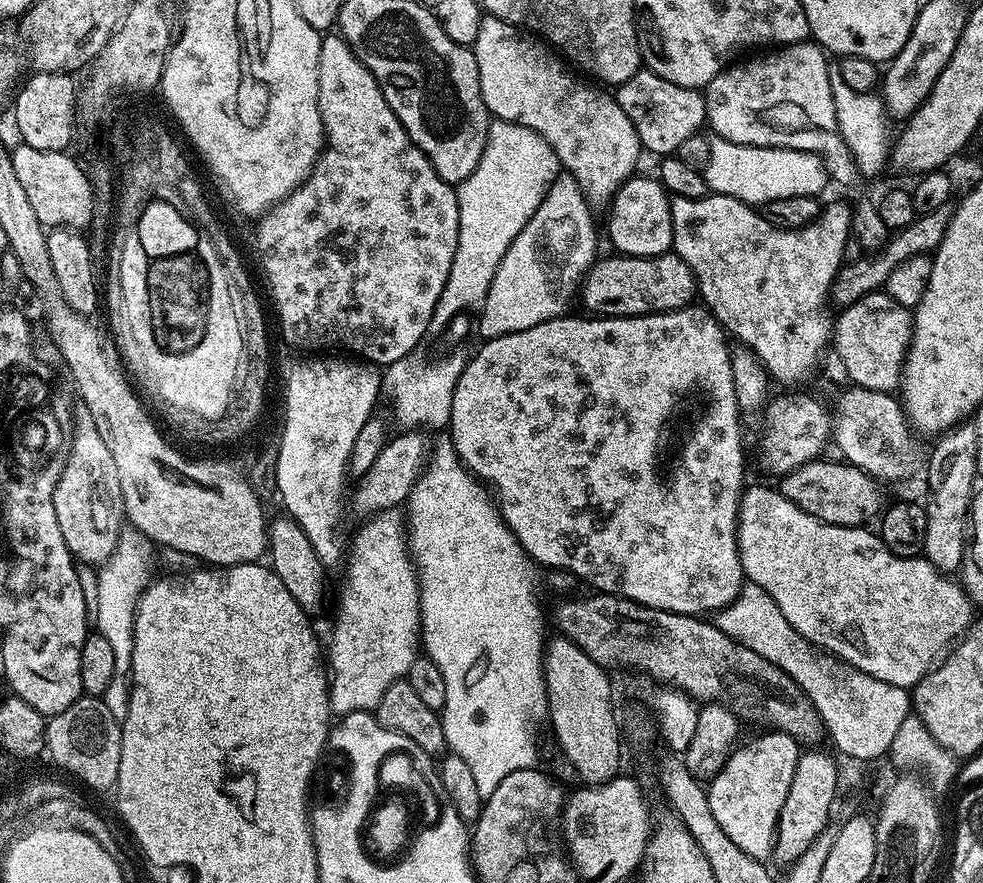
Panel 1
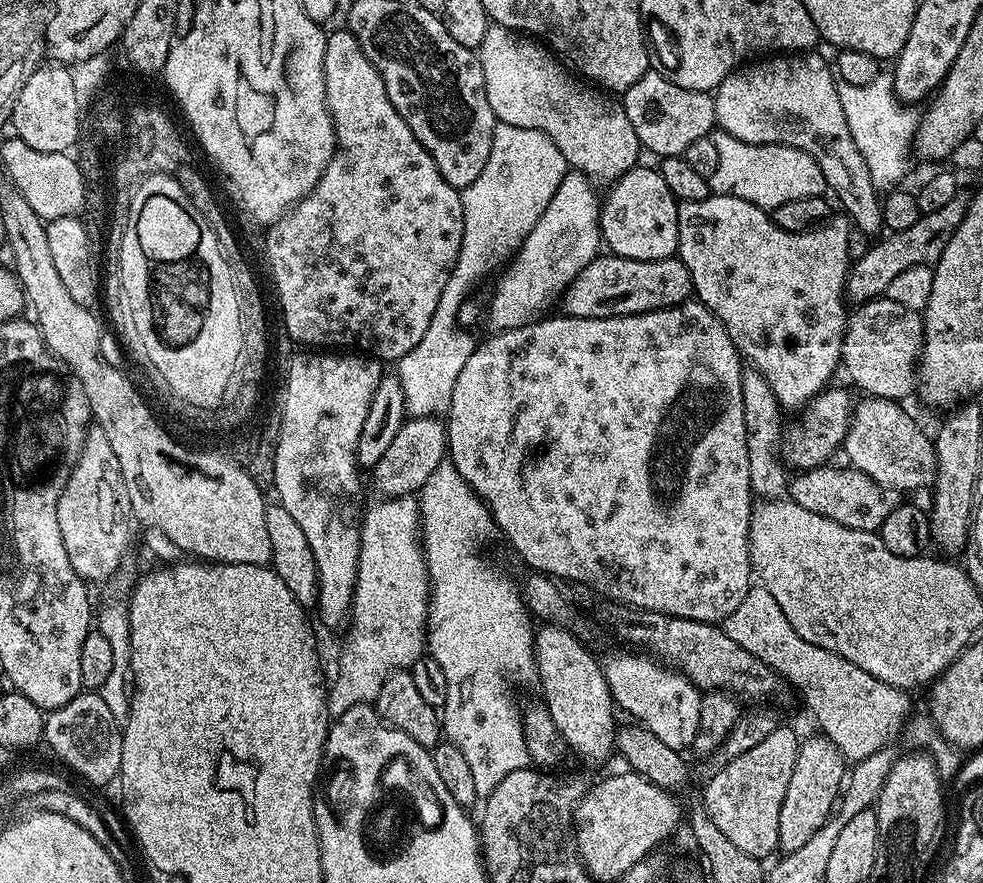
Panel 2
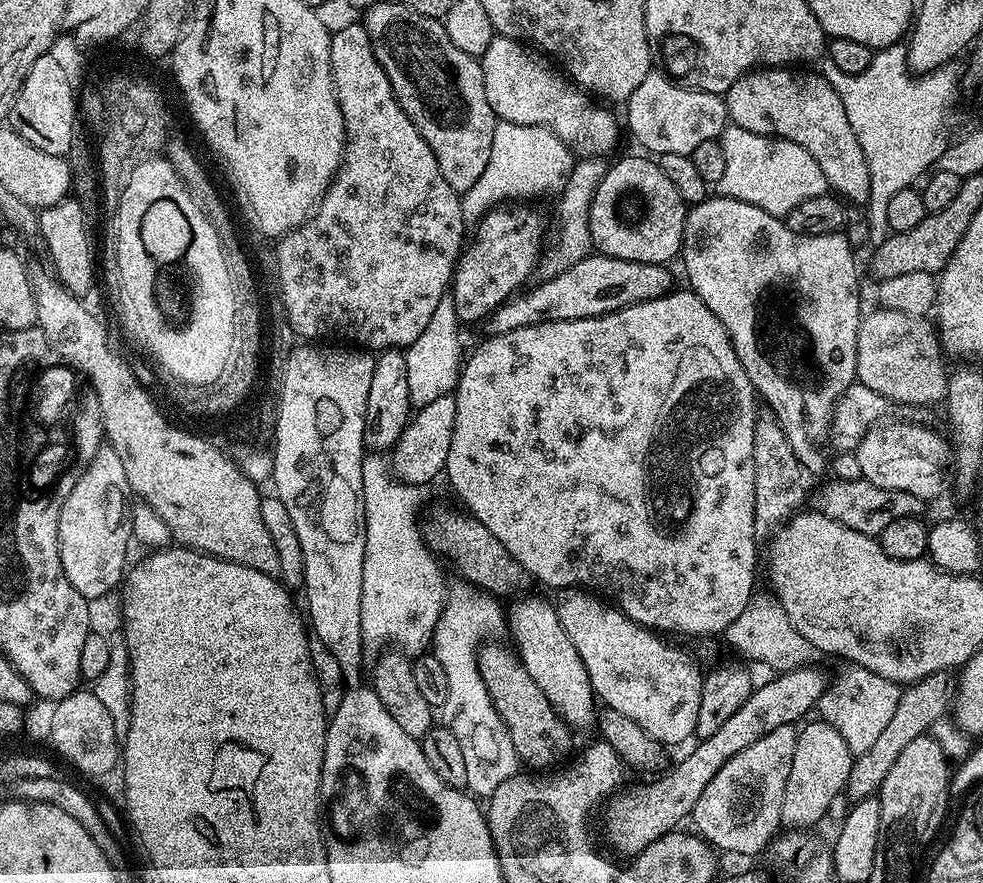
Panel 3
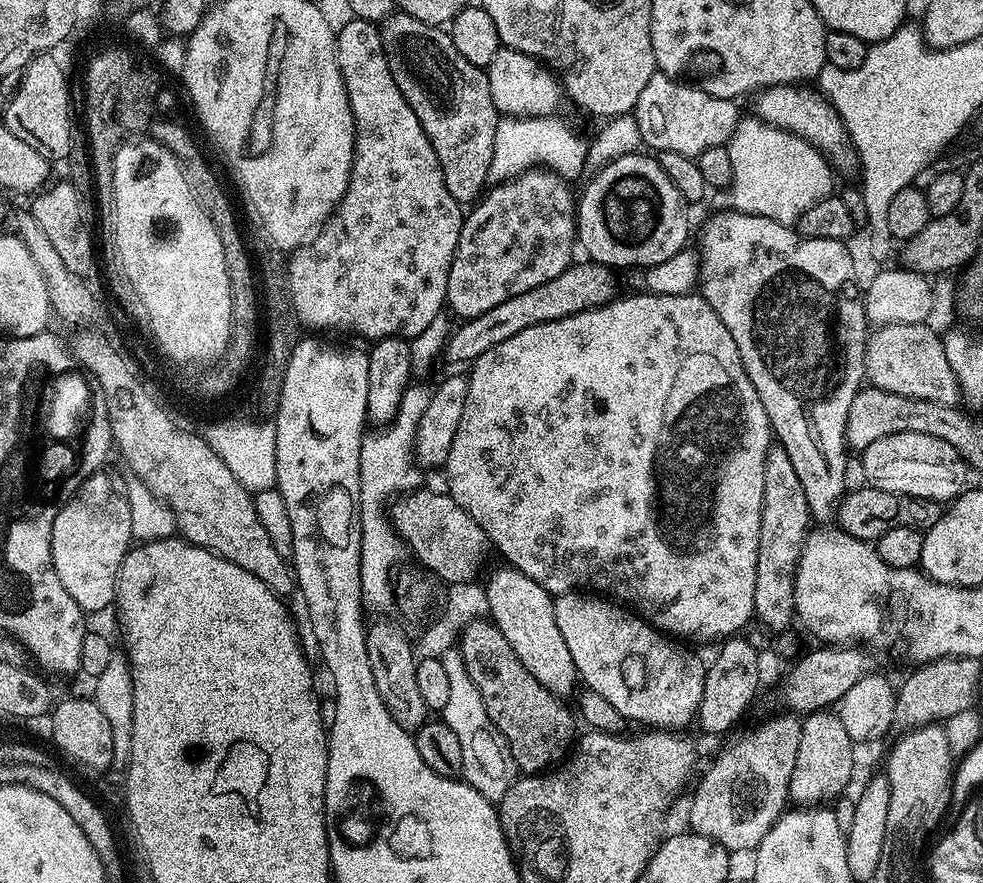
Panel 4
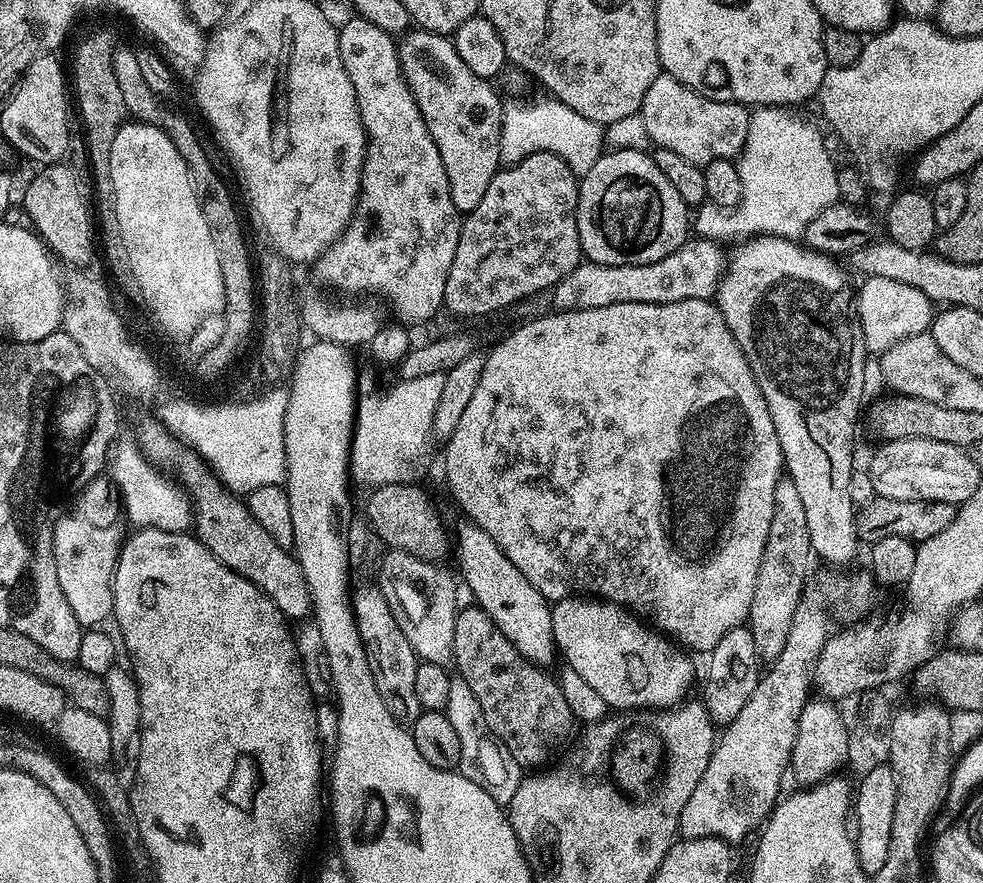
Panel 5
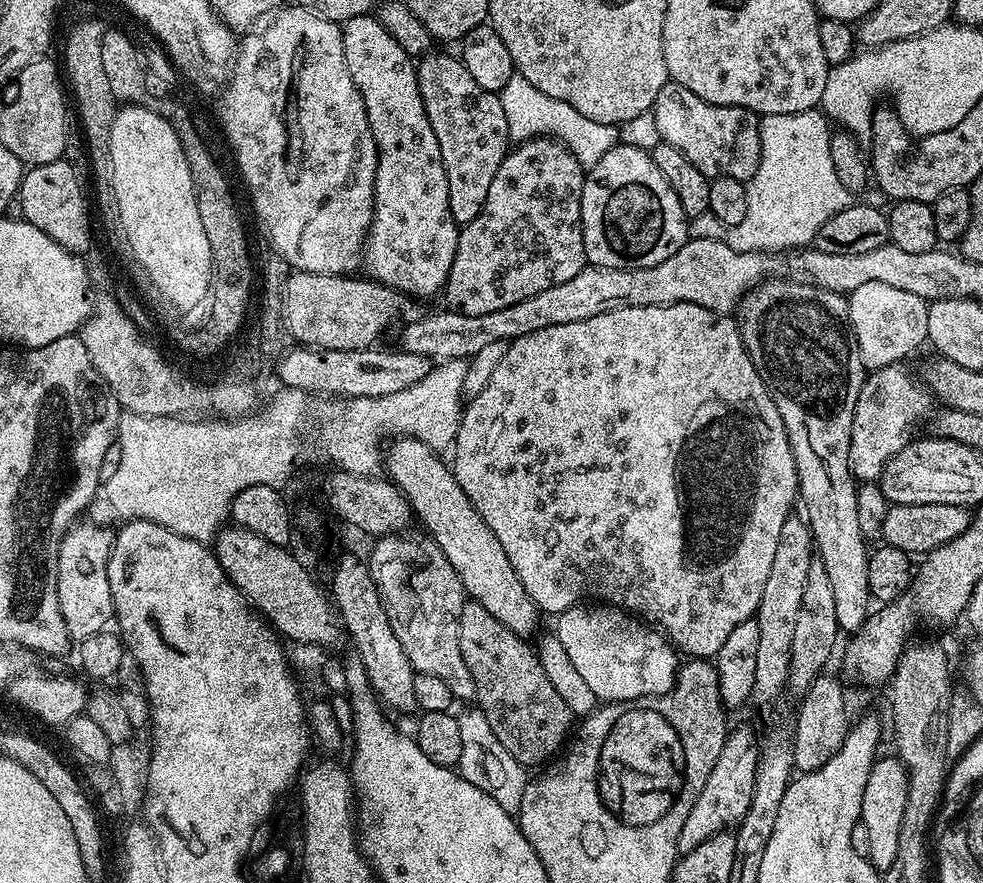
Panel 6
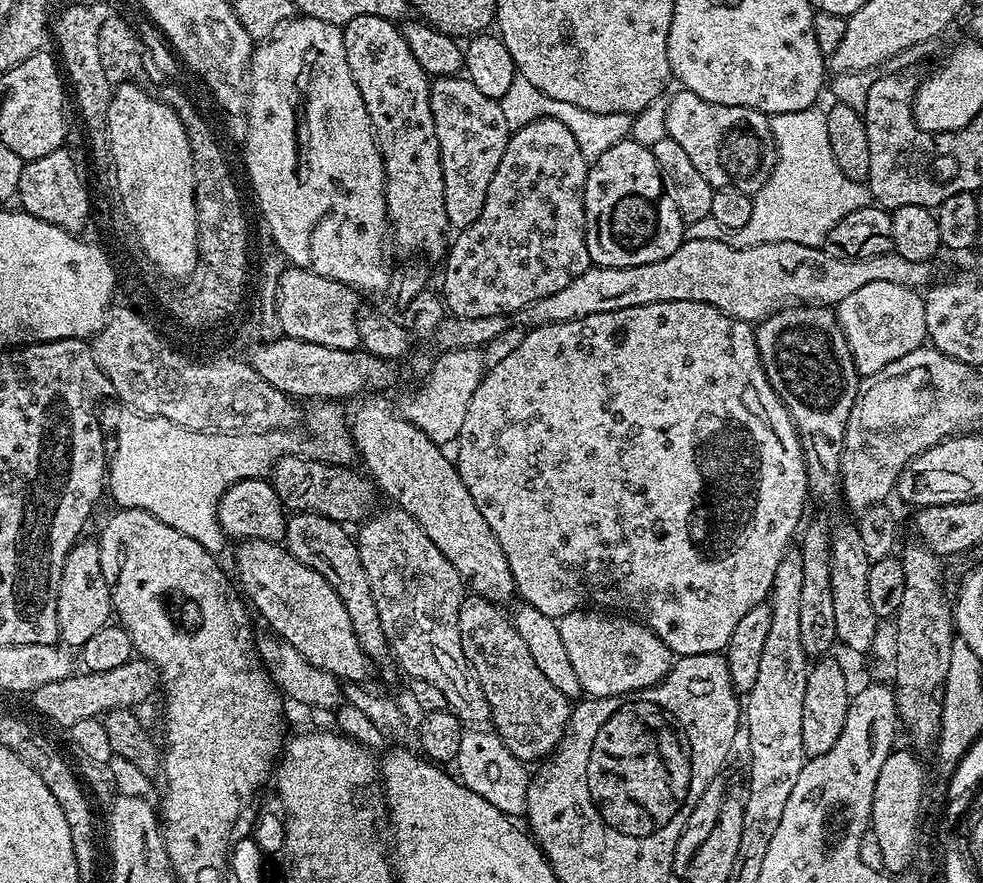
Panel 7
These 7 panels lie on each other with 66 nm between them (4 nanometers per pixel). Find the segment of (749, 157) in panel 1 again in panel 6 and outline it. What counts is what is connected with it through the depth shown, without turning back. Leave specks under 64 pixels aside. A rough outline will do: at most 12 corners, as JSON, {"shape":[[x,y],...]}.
{"shape":[[819,107],[760,116],[746,218],[691,239],[803,249],[854,202]]}

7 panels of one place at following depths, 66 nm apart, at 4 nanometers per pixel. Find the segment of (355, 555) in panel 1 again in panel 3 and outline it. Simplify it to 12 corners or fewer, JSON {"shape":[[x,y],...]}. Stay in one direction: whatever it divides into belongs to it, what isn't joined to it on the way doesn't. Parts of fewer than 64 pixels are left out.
{"shape":[[365,455],[362,638],[432,648],[448,584],[419,487]]}

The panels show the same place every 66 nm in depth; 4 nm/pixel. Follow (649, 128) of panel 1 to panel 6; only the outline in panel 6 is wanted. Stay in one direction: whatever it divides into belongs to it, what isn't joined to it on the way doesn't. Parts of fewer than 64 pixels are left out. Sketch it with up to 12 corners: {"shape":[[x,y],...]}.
{"shape":[[675,82],[652,113],[704,176],[752,179],[760,116]]}

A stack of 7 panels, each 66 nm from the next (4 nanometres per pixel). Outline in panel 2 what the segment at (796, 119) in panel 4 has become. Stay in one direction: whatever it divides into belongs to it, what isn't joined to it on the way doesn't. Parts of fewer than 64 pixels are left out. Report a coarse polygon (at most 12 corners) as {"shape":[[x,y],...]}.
{"shape":[[809,50],[745,63],[714,89],[719,131],[813,156],[851,227],[882,232],[874,186]]}

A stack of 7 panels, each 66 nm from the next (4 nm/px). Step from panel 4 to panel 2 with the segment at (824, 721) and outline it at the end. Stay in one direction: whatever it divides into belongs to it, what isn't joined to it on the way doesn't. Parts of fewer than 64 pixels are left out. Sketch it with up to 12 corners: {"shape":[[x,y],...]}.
{"shape":[[822,734],[801,743],[778,848],[806,846],[834,811],[845,756]]}

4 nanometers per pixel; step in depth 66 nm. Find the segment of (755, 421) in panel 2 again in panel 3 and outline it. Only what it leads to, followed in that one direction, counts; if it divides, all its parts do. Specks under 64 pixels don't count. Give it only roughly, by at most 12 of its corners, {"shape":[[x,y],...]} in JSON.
{"shape":[[767,406],[754,426],[757,537],[805,507],[804,467]]}

